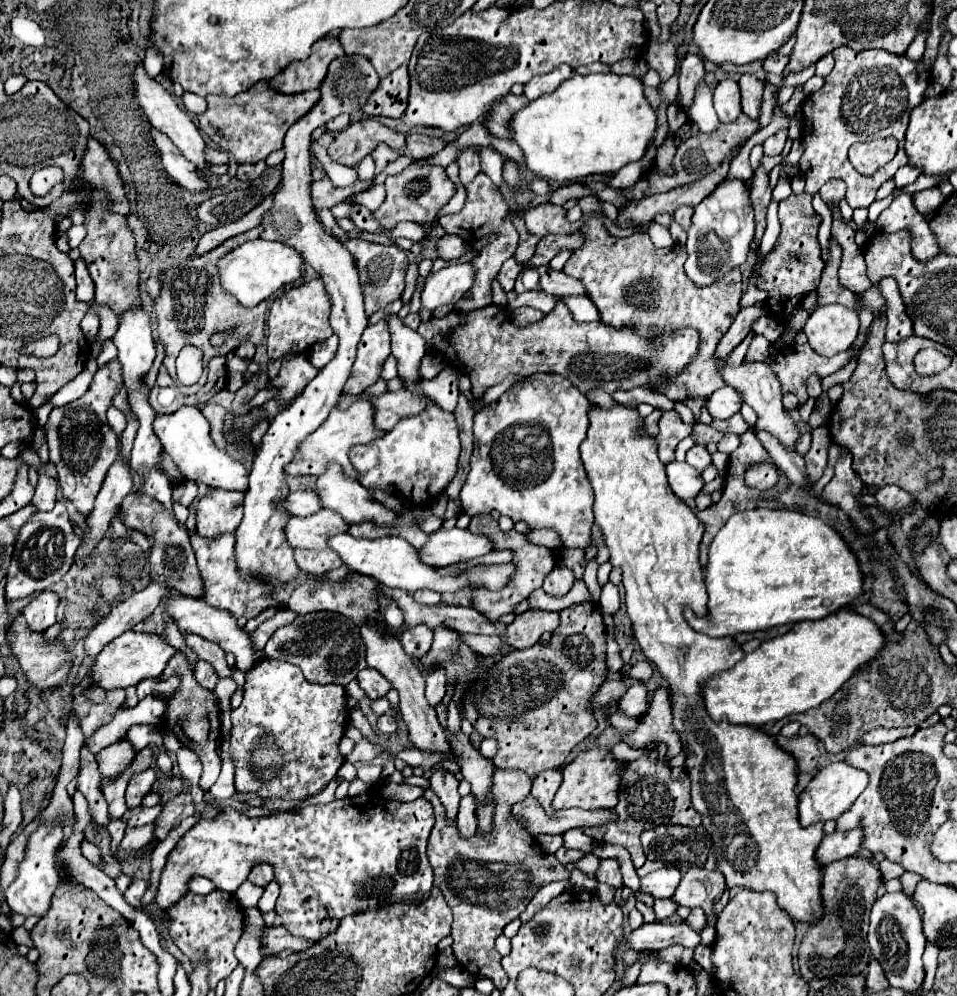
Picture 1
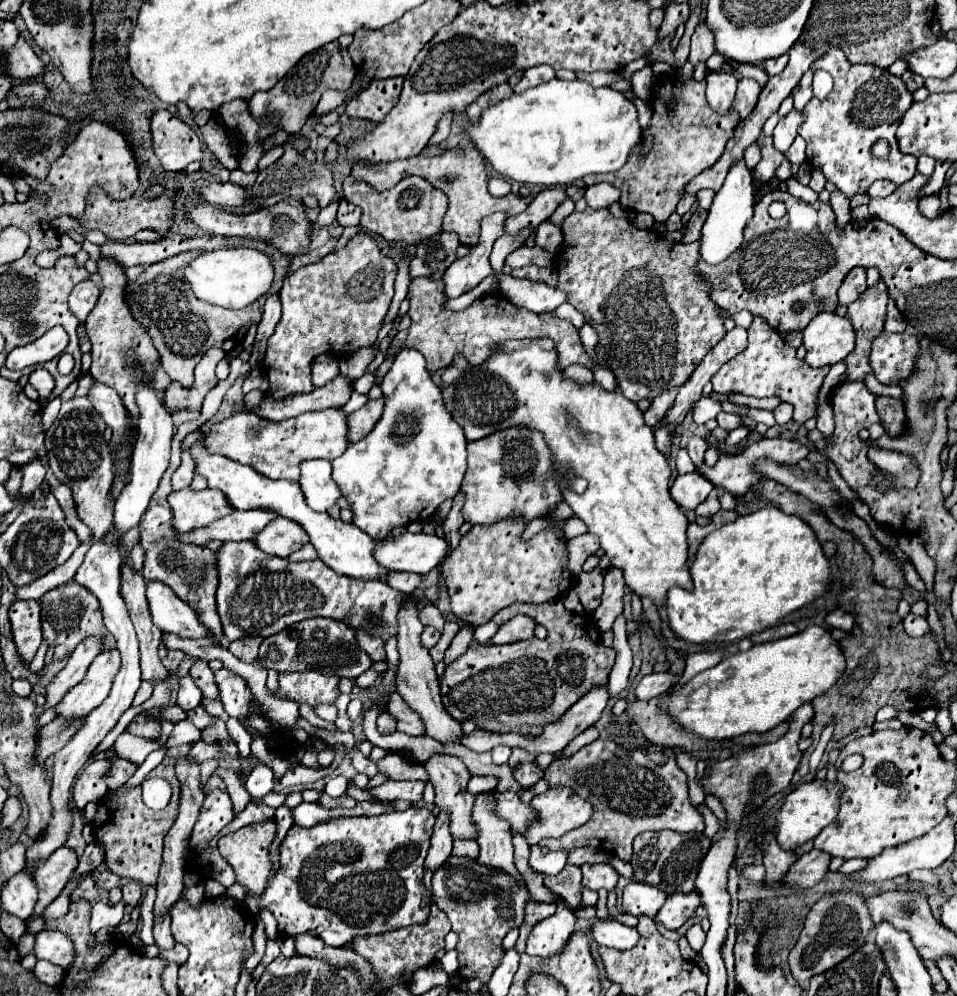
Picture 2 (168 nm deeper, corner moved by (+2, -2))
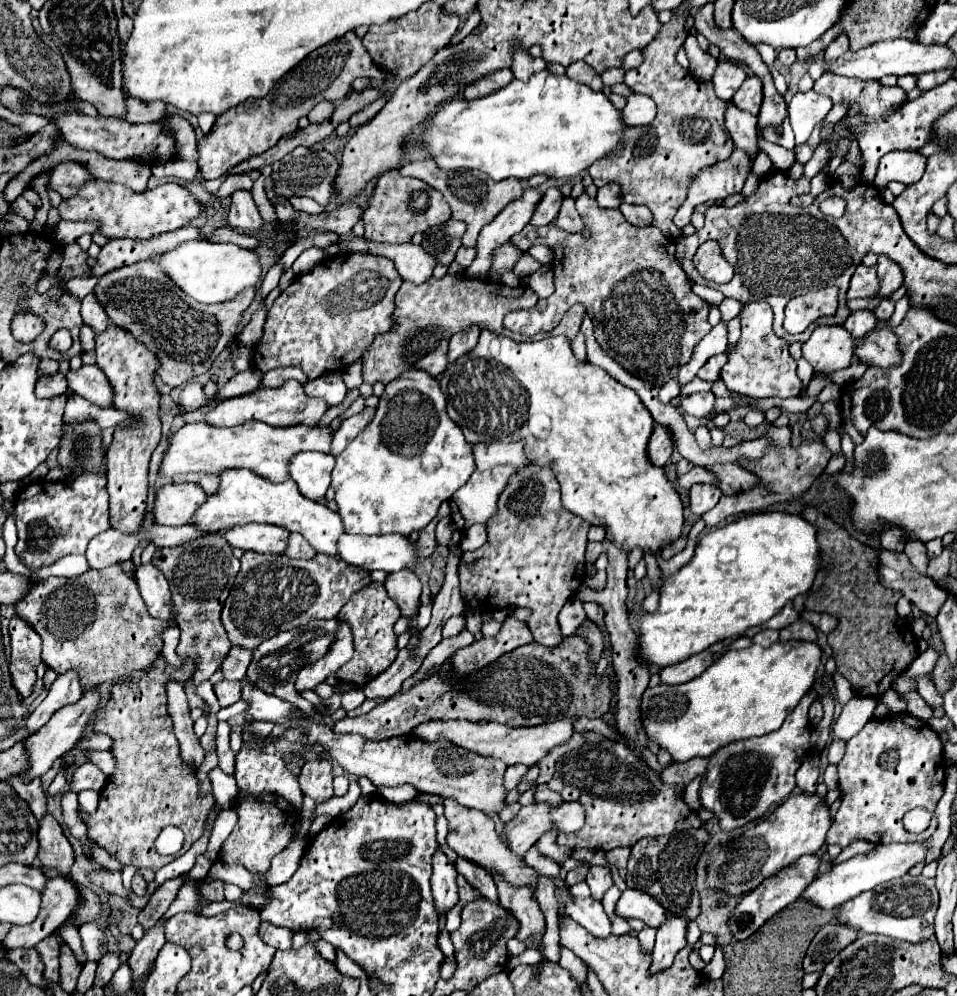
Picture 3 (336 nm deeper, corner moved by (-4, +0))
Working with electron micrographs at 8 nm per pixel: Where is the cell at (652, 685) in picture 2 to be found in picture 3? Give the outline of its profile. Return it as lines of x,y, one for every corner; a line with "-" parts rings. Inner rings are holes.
704,651
698,653
686,661
682,661
680,665
670,665
666,669
660,671
662,675
662,683
666,685
678,685
678,683
686,683
694,677
698,677
704,669
708,669
714,661
714,653
712,651

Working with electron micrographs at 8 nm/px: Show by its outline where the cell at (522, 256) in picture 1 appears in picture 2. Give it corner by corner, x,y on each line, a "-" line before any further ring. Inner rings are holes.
544,221
538,225
534,241
538,247
546,247
552,255
556,255
560,251
560,245
562,245
562,233
550,221

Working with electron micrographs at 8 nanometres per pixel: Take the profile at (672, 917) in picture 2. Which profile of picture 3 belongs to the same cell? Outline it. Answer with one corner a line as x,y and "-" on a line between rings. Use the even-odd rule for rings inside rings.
668,913
666,923
656,933
656,945
652,953
652,973
660,973
672,965
676,953
686,945
686,925
688,921
684,917
676,917

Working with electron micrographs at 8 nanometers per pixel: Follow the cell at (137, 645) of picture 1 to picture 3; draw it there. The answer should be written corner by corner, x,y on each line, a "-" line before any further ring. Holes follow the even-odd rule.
94,689
84,691
80,701
76,701
72,705
66,705
60,711
56,711
50,717
50,721
38,733
30,735
28,741
24,741
24,753
26,753
26,759
28,759
28,767
22,773
24,781
32,781
36,777
42,777
58,757
62,757
64,753
74,749
74,745
80,741
80,737
84,733
86,723
90,723
98,713
98,701
100,701
100,695

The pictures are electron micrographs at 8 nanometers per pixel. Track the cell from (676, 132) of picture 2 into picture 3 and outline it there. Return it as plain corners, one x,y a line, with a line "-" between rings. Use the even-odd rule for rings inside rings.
690,11
672,13
672,19
662,25
658,37
642,49
642,65
628,71
624,77
624,83
632,89
632,93
642,93
654,99
658,107
656,119
644,127
626,127
624,149
620,149
620,153
612,153
612,157
604,157
604,161
596,161
596,165
588,169
596,187
618,183
622,199
626,203
646,205
654,215
652,225
674,239
680,237
680,229
672,223
672,217
684,203
688,185
700,169
728,159
734,147
732,137
728,137
728,129
724,127
726,101
716,97
712,81
694,79
690,73
680,77
676,53
688,37
688,15
-
704,125
708,131
700,135
698,129

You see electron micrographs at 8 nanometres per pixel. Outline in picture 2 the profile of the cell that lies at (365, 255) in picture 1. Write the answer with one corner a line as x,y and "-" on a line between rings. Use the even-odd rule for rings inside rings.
358,233
342,249
288,275
280,289
282,317
264,355
264,371
270,381
266,397
278,401
313,391
312,359
320,353
340,357
372,345
394,297
396,273
394,259
380,251
374,237

